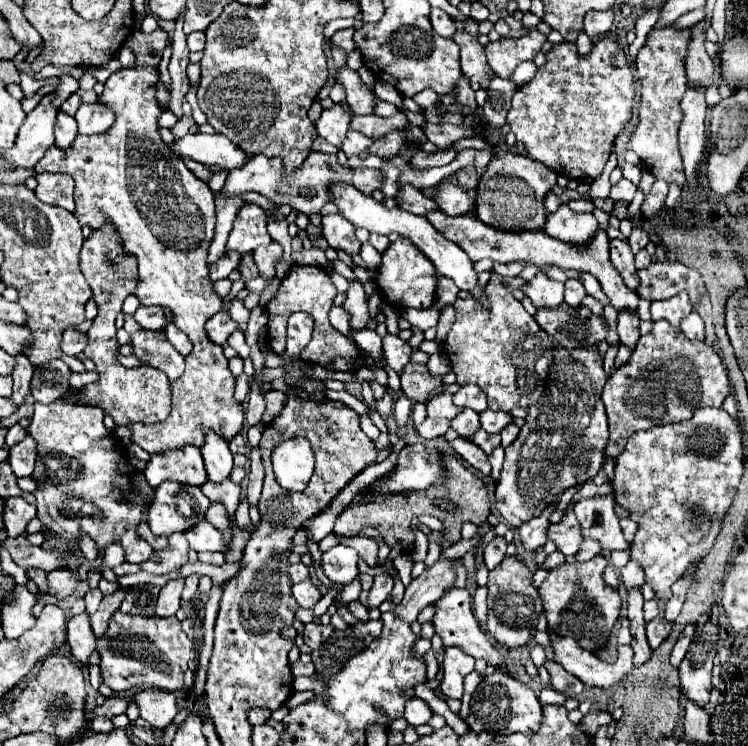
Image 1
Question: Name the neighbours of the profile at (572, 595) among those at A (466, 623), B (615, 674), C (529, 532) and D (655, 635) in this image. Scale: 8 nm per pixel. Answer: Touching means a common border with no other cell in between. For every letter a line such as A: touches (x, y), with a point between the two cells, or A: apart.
A: apart
B: touches (573, 638)
C: apart
D: apart

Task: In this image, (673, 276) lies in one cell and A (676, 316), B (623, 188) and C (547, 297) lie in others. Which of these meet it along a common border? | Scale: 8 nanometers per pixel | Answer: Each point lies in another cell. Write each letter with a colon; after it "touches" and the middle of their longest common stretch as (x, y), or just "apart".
A: touches (675, 295)
B: apart
C: apart

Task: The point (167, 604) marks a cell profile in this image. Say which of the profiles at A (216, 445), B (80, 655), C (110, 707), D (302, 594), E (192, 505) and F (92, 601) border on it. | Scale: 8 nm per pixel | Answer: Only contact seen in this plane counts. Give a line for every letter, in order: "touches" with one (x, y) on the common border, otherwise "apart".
A: apart
B: apart
C: apart
D: apart
E: apart
F: apart

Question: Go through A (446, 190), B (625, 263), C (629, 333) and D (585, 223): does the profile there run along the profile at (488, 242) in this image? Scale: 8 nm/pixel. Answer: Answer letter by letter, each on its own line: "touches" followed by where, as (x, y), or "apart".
A: touches (453, 215)
B: touches (616, 269)
C: touches (627, 308)
D: touches (566, 242)

